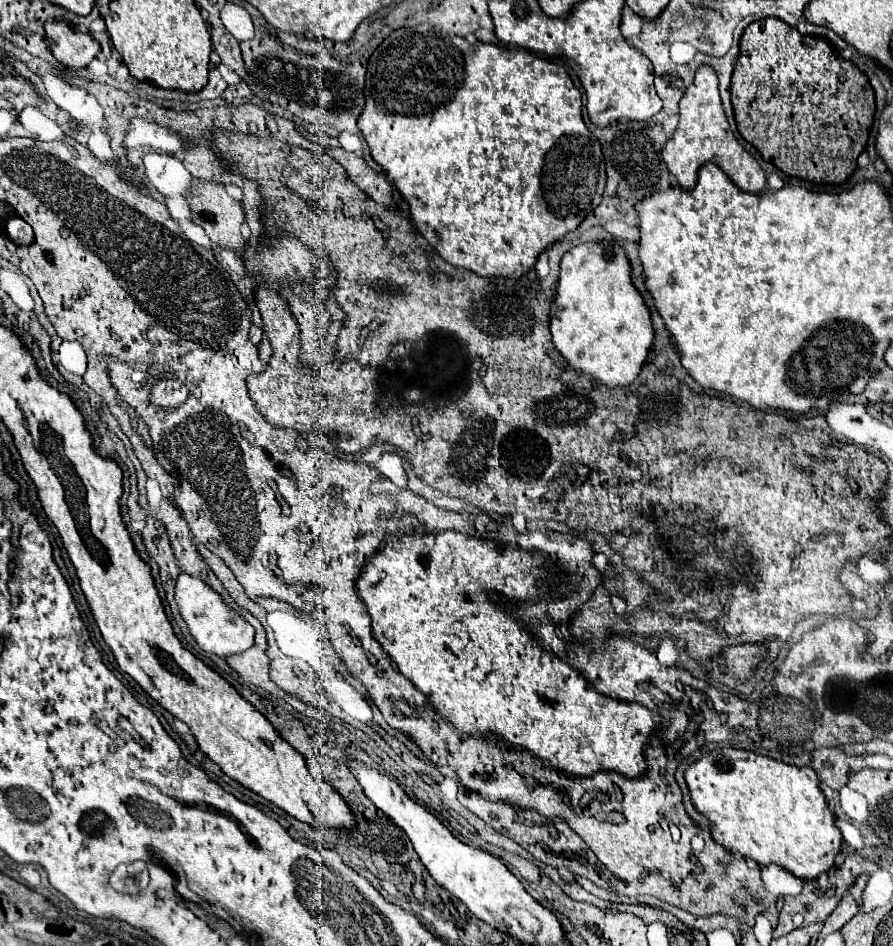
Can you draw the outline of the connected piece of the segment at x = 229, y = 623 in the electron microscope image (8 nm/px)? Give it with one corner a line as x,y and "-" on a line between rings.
181,572
179,578
177,578
177,586
175,586
175,600
179,604
181,616
187,622
195,642
205,652
211,652
211,654
217,654
221,658
227,658
227,656
239,654
239,652
243,652
243,650
253,646
253,642
255,642
253,640
255,638
253,626
243,616
239,616
235,610
231,610
223,602
223,598
209,584
205,584
203,580

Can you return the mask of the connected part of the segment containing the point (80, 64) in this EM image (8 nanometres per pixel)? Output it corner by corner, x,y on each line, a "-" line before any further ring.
47,22
45,34
53,56
71,70
85,68
101,50
99,42
89,32
77,32
65,22

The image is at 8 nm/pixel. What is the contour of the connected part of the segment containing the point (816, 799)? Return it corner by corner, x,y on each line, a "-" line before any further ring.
715,748
687,768
685,780
695,808
711,820
715,842
723,844
729,852
753,858
761,866
779,864
803,880
817,880
819,874
827,872
835,864
835,856
841,852
843,836
835,826
835,816
827,806
813,768
789,766
739,748

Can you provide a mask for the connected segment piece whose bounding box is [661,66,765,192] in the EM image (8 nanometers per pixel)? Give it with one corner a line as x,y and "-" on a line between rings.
701,66
695,74
693,84
685,90
679,102
679,126
663,146
661,156
669,172
679,180
683,190
693,190
697,170
705,162
715,162
745,192
761,192
765,188
765,174
759,162
749,152
743,150
743,146
729,130
729,122
719,98
717,76
711,66

